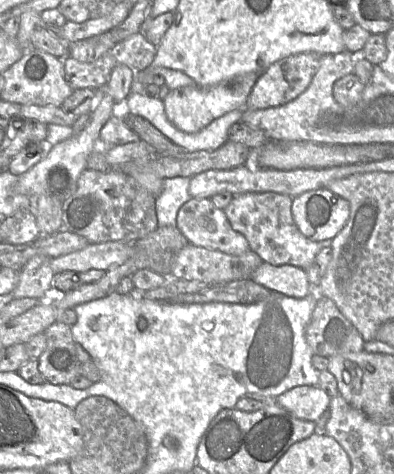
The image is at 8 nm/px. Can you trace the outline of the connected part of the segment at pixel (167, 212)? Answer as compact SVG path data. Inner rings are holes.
M165 178L163 189L156 197L158 226L176 226L179 209L192 197L189 194L190 178Z

